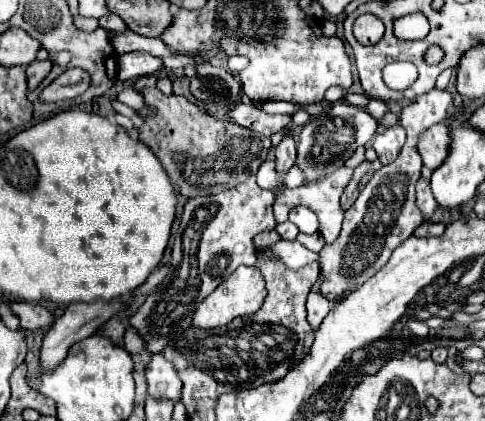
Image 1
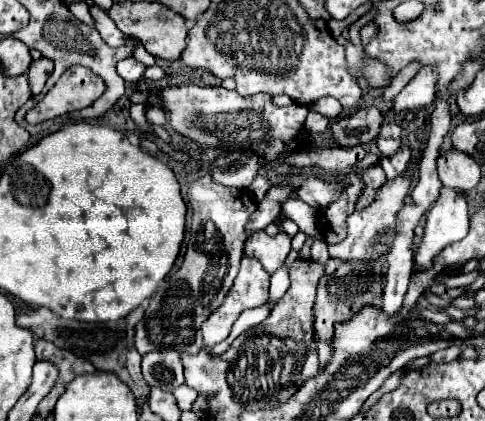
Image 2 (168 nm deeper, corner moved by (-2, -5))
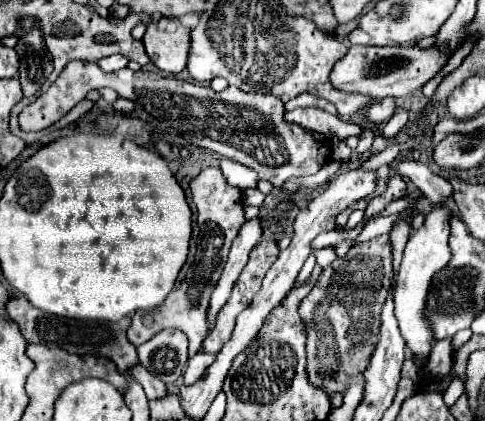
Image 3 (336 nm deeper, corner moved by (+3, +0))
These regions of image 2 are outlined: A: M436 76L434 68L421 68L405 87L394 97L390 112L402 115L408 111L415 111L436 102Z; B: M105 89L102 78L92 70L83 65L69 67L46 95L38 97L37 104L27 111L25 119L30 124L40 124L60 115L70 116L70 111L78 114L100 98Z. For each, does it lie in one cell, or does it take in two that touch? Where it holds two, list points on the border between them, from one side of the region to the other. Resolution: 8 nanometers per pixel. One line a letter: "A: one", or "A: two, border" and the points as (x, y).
A: one
B: one

